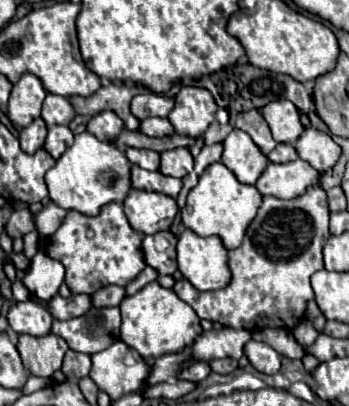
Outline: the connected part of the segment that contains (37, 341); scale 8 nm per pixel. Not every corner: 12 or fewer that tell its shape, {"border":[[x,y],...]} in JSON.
{"border":[[18,336],[18,352],[34,376],[60,370],[66,340]]}

